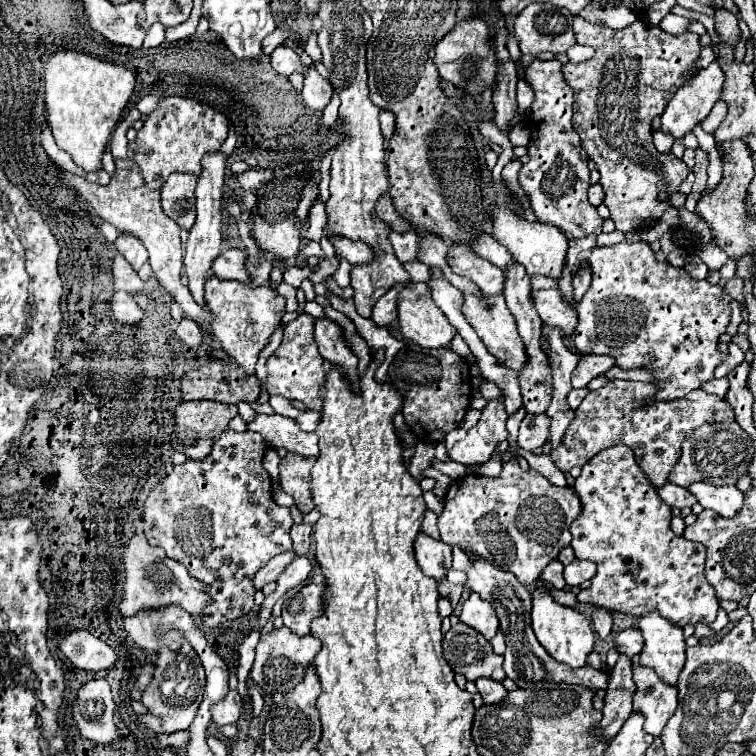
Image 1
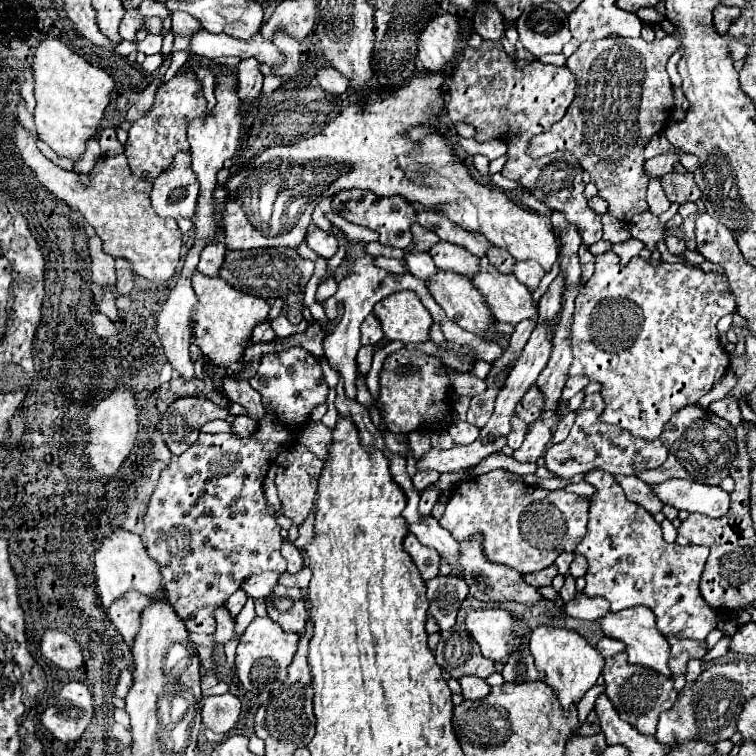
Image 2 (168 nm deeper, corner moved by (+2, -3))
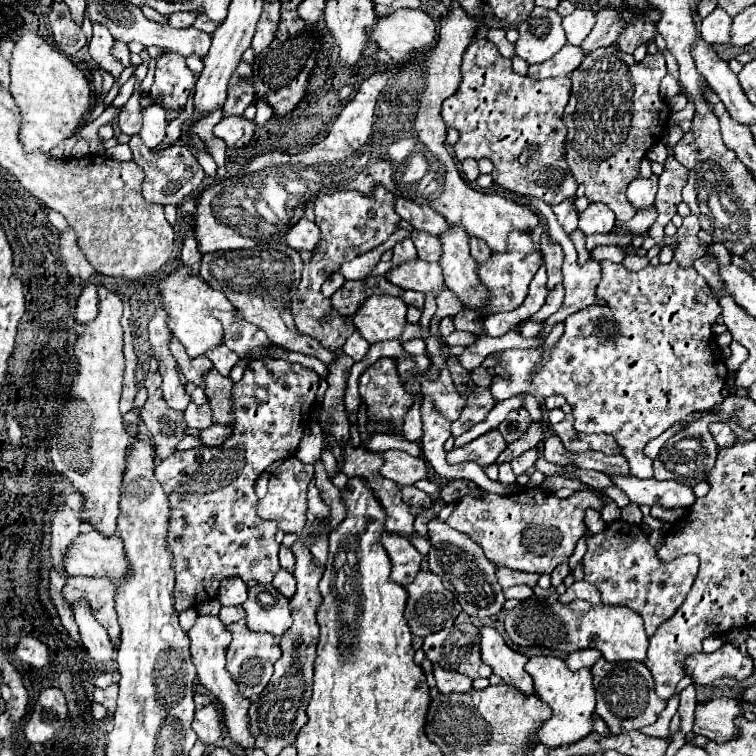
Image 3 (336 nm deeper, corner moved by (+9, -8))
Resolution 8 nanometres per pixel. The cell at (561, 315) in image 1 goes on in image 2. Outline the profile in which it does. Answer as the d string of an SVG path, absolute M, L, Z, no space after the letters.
M486 257L480 259L478 273L472 277L472 285L484 295L494 319L504 323L520 323L536 313L530 291L516 281L514 275L504 275L488 263Z

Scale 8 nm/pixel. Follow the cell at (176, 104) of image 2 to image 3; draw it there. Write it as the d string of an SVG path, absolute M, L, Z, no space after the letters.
M165 52L157 58L151 100L169 112L181 112L195 82L197 78L187 68L185 58L175 52Z

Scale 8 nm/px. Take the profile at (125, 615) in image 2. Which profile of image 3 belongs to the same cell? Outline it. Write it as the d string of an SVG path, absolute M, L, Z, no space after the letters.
M69 576L63 594L69 604L73 604L77 598L85 596L91 604L91 610L95 618L105 626L109 632L109 638L113 642L119 640L119 620L117 620L117 610L115 610L115 594L117 594L117 584L109 578L83 578L83 576Z

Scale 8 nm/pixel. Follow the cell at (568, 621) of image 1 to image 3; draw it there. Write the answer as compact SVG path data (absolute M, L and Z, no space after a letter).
M531 656L525 670L535 682L535 694L553 710L553 716L541 726L539 740L551 748L577 742L593 732L591 714L595 710L595 688L591 668L581 668L577 672L569 670L563 658L557 656Z

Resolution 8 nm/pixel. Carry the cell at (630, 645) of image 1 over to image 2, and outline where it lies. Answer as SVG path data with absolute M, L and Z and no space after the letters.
M602 637L602 639L596 643L596 651L598 651L604 659L608 659L608 657L624 651L624 643L620 643L620 641L616 641L616 639L612 641L612 639L608 639L608 637Z

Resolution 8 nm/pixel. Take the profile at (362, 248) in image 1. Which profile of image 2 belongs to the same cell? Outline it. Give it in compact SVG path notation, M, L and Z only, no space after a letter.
M320 227L310 229L310 233L306 235L306 245L314 253L318 253L320 257L326 257L326 259L330 259L338 251L338 239L332 233L322 231Z

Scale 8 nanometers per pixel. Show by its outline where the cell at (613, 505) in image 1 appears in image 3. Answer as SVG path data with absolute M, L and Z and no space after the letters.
M625 520L609 522L599 534L587 532L585 542L587 552L581 560L585 582L593 584L601 592L603 604L627 606L641 614L647 636L653 636L653 632L681 608L699 570L699 558L693 554L661 562L655 548L647 542L645 532L641 532L637 524L629 524Z

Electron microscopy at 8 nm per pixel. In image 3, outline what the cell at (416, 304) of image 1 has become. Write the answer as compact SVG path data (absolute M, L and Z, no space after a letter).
M369 296L353 316L355 328L369 344L399 338L407 326L407 306L397 296Z

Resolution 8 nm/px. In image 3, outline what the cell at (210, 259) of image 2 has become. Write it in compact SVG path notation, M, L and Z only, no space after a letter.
M189 236L185 240L185 246L183 246L183 252L181 252L181 260L185 266L191 268L191 272L199 274L199 266L201 266L201 252L199 252L199 244L195 240L195 236Z

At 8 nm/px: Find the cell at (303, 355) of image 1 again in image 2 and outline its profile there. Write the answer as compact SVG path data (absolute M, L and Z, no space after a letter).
M302 347L266 353L260 359L258 373L248 383L262 395L266 411L256 434L241 438L232 433L202 433L198 441L182 455L172 457L166 469L160 473L160 481L144 515L142 539L146 551L160 565L168 601L176 607L176 613L186 621L186 627L192 633L216 631L216 607L224 605L248 575L262 571L284 571L284 557L280 555L280 525L276 523L276 511L264 497L262 483L270 463L274 463L280 453L297 443L298 433L308 423L312 409L324 403L328 397L328 385L324 381L320 363Z

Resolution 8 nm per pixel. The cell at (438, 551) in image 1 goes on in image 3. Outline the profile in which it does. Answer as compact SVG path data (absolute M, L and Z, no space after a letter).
M383 534L381 544L385 546L393 564L391 580L397 580L403 586L411 584L413 576L417 576L417 572L421 570L423 556L419 554L419 550L405 536L393 536L393 534Z

